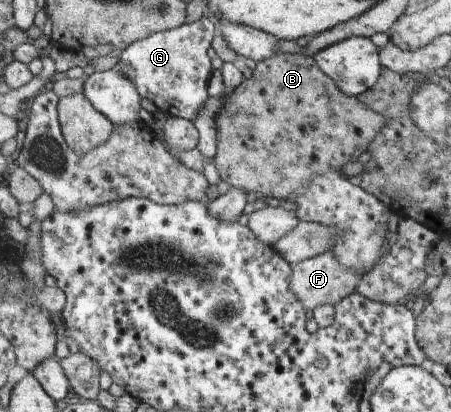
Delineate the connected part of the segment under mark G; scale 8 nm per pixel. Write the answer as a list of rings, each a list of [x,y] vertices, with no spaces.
[[[202,16],[194,23],[152,34],[122,50],[117,67],[132,79],[138,94],[151,101],[166,116],[196,120],[210,98],[208,82],[213,69],[208,52],[216,38],[214,28],[212,18]]]

